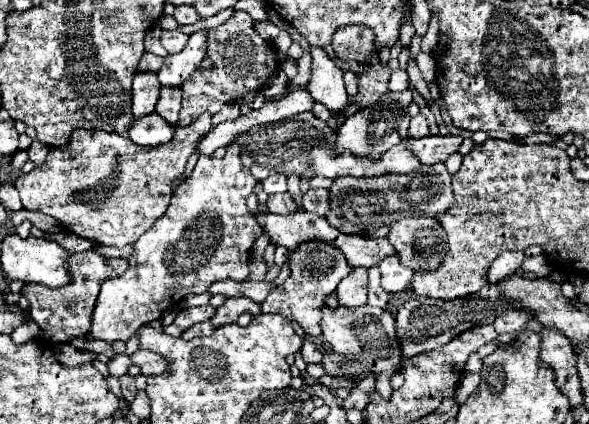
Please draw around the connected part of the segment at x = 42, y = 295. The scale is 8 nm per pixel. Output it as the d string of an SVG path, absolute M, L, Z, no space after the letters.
M93 250L71 254L69 258L69 272L73 276L73 282L61 288L45 288L39 284L27 284L27 288L21 292L29 300L29 314L39 324L45 338L53 340L55 344L67 344L73 338L81 338L89 334L93 306L97 302L99 288L105 278L121 274L127 270L127 260L123 258L105 258Z

